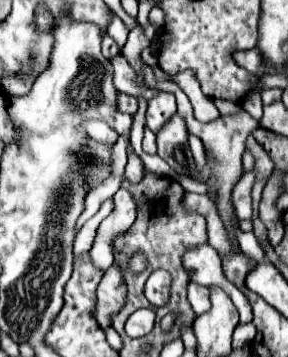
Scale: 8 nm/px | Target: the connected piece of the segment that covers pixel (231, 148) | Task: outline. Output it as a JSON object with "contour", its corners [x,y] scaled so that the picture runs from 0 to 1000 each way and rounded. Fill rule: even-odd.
{"contour":[[[503,176],[497,179],[500,221],[507,224],[510,241],[524,249],[552,252],[556,246],[556,252],[583,252],[583,258],[611,263],[618,314],[646,331],[653,364],[708,398],[708,409],[715,409],[715,431],[729,437],[729,454],[722,454],[729,482],[736,482],[729,521],[736,521],[736,532],[743,532],[743,543],[750,543],[757,594],[764,594],[764,605],[771,605],[771,616],[778,616],[778,633],[785,633],[785,644],[792,644],[792,655],[799,655],[813,689],[826,689],[819,661],[813,661],[813,639],[799,633],[799,611],[813,605],[813,583],[806,583],[806,571],[799,571],[799,538],[806,538],[813,515],[819,515],[819,510],[833,504],[833,493],[840,493],[840,431],[847,431],[847,415],[854,415],[847,403],[854,403],[861,375],[868,375],[882,359],[903,353],[896,336],[882,336],[882,331],[833,297],[833,314],[826,314],[826,319],[764,325],[757,336],[743,336],[743,342],[729,342],[729,347],[701,347],[701,342],[688,342],[688,336],[674,331],[674,319],[667,319],[667,291],[660,291],[653,269],[646,269],[604,230],[549,230],[535,216],[528,190]]]}

